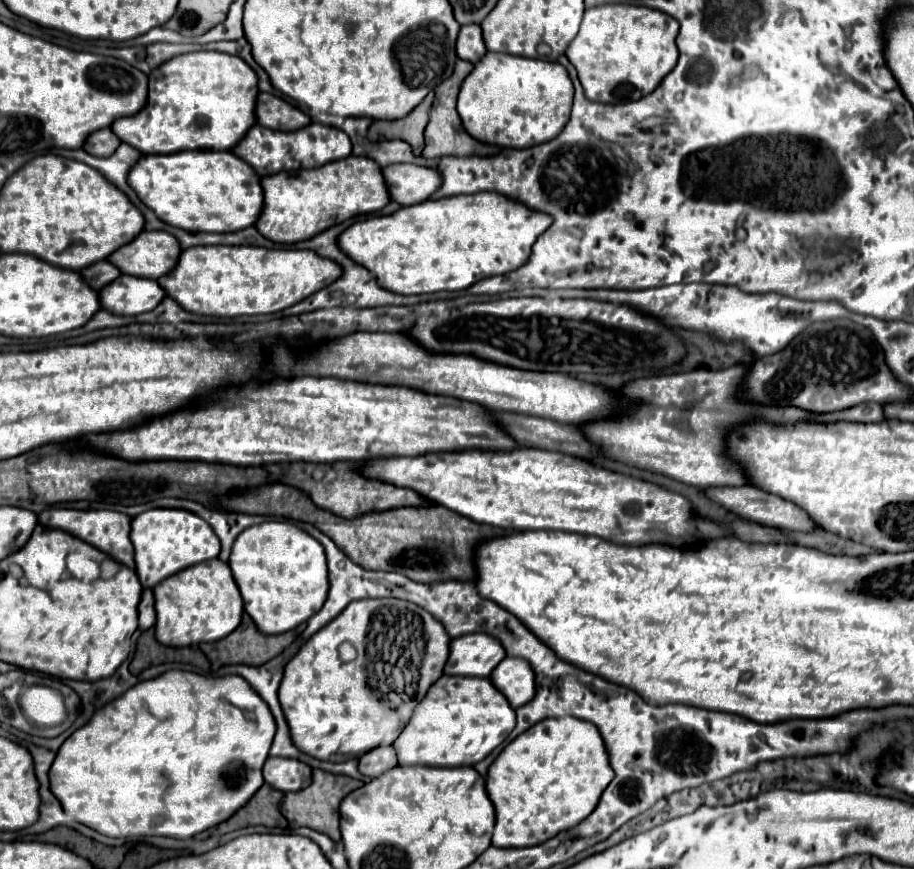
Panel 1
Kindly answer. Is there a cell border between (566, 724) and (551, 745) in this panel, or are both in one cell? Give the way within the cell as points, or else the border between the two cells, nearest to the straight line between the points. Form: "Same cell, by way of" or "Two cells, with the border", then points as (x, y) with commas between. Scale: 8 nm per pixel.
Same cell, by way of (557, 733)

